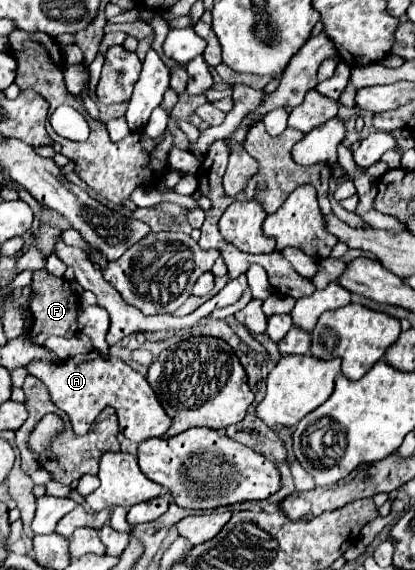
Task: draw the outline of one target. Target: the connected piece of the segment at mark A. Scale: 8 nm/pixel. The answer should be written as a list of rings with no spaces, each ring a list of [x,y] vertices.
[[[89,351],[85,355],[71,357],[59,365],[47,365],[43,361],[33,361],[27,365],[29,373],[41,379],[51,397],[53,403],[67,413],[67,417],[73,423],[73,431],[77,435],[83,435],[89,431],[91,423],[97,419],[97,415],[105,407],[115,407],[119,417],[121,433],[135,443],[141,443],[149,437],[161,437],[161,431],[165,431],[171,423],[167,417],[161,419],[161,403],[151,389],[145,375],[131,369],[127,363],[123,363],[119,357],[113,355],[101,355],[99,351]]]

